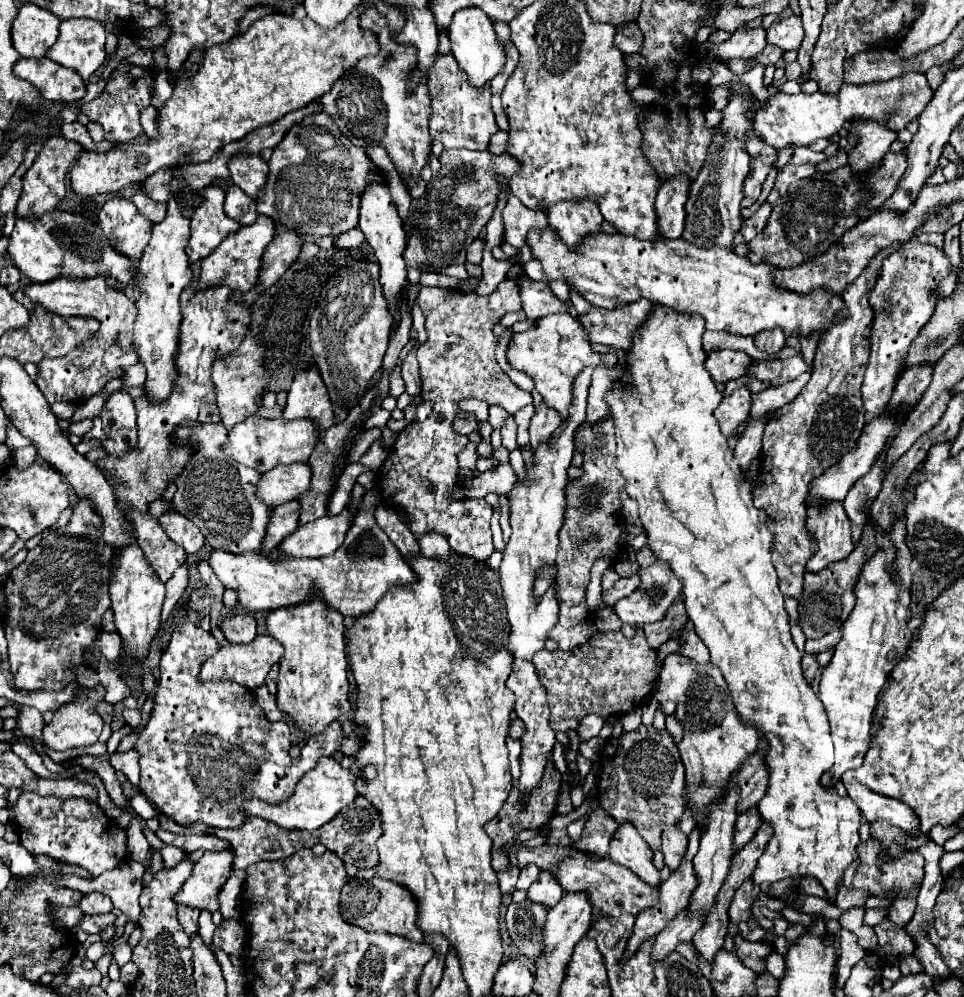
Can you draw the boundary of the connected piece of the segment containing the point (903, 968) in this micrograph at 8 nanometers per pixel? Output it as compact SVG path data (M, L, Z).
M913 955L908 956L899 964L899 969L903 976L917 974L924 971L924 968L915 960Z

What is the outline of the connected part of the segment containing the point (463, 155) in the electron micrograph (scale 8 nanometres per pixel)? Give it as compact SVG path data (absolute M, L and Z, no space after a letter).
M448 149L442 151L440 157L440 171L432 175L432 179L426 183L426 193L414 201L410 213L408 213L408 243L404 251L404 261L408 267L420 269L420 265L428 265L432 273L442 273L440 269L446 269L456 263L466 261L466 249L468 245L480 235L488 219L492 217L492 211L496 207L496 195L498 195L498 185L494 183L496 175L502 173L504 177L512 177L514 173L520 171L516 165L514 157L508 155L492 155L488 151L470 151L470 149Z

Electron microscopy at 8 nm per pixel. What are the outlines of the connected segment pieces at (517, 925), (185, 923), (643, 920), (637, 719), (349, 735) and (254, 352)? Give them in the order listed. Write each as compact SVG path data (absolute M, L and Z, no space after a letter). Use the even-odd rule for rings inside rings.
M530 901L512 903L506 911L506 927L514 945L536 961L536 953L540 953L540 925L544 923L548 909L542 905L532 905Z
M178 905L178 921L190 939L196 937L198 933L198 917L200 917L198 909L188 909L186 905Z
M700 825L694 827L694 831L690 833L690 837L688 837L688 849L686 849L686 855L684 855L684 863L680 863L680 867L678 867L666 881L660 883L658 903L652 905L650 909L644 909L644 911L640 913L640 917L636 917L634 933L632 933L630 941L628 941L628 949L626 949L626 953L624 953L624 959L628 959L630 953L636 951L636 949L642 945L642 941L646 941L646 939L652 937L652 935L658 935L658 931L662 931L662 929L668 925L668 921L672 921L672 917L676 917L676 913L678 913L680 909L684 909L684 907L690 903L692 891L694 891L696 885L698 885L696 873L694 873L694 865L692 865L692 857L696 855L696 849L698 849L698 845L700 845L700 833L702 833L702 831L700 831Z
M635 707L622 717L623 732L630 732L637 729L642 722L642 710L640 707Z
M344 721L342 723L342 731L344 731L344 739L342 739L340 751L342 751L342 755L350 757L350 755L356 753L356 749L360 749L360 737L358 737L352 721Z
M246 333L240 349L236 353L230 353L228 357L216 361L212 367L212 383L216 389L216 405L220 409L220 417L226 429L232 429L232 425L244 421L246 415L256 415L260 397L268 385L270 373L262 367L262 355L266 347L260 345L250 333Z

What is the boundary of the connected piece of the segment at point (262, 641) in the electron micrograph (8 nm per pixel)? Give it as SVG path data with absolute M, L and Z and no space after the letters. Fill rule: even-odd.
M256 635L254 641L250 641L248 645L234 645L234 643L226 643L220 651L216 651L204 665L200 671L200 679L204 681L220 681L224 677L230 677L232 681L236 681L238 685L244 685L248 689L256 689L260 685L264 685L264 679L270 671L272 665L276 665L282 657L284 649L280 649L280 643L274 637L268 635Z

